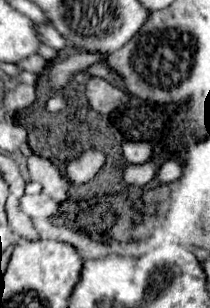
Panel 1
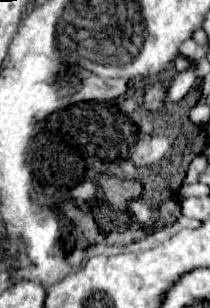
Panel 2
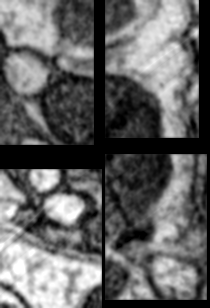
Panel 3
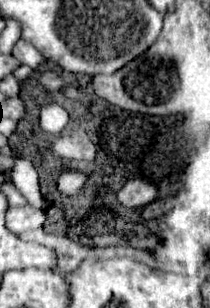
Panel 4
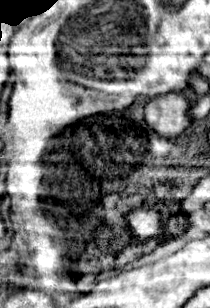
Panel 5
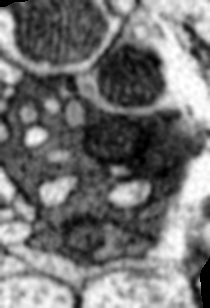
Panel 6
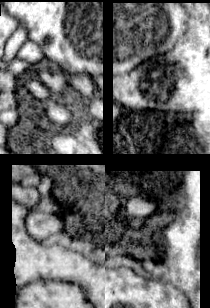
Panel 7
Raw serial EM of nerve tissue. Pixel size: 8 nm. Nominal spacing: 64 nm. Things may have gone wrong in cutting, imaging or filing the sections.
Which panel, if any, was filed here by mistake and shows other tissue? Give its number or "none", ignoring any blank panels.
none

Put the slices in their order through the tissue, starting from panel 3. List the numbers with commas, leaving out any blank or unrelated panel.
3, 5, 2, 7, 4, 6, 1

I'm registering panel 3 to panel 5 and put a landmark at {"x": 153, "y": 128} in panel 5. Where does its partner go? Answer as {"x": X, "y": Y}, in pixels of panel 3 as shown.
{"x": 42, "y": 88}

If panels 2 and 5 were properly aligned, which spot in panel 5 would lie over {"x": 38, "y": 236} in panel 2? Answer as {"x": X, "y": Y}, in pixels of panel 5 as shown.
{"x": 40, "y": 246}

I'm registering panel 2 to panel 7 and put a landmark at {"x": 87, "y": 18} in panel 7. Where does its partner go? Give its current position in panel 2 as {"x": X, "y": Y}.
{"x": 124, "y": 24}

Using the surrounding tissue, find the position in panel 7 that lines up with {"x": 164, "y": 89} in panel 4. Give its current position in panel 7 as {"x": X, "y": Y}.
{"x": 180, "y": 85}

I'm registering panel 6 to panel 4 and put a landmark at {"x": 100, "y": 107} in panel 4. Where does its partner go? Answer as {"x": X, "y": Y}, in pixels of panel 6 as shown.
{"x": 75, "y": 116}

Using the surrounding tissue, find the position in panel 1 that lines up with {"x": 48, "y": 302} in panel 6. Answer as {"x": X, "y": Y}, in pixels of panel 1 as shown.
{"x": 47, "y": 272}

